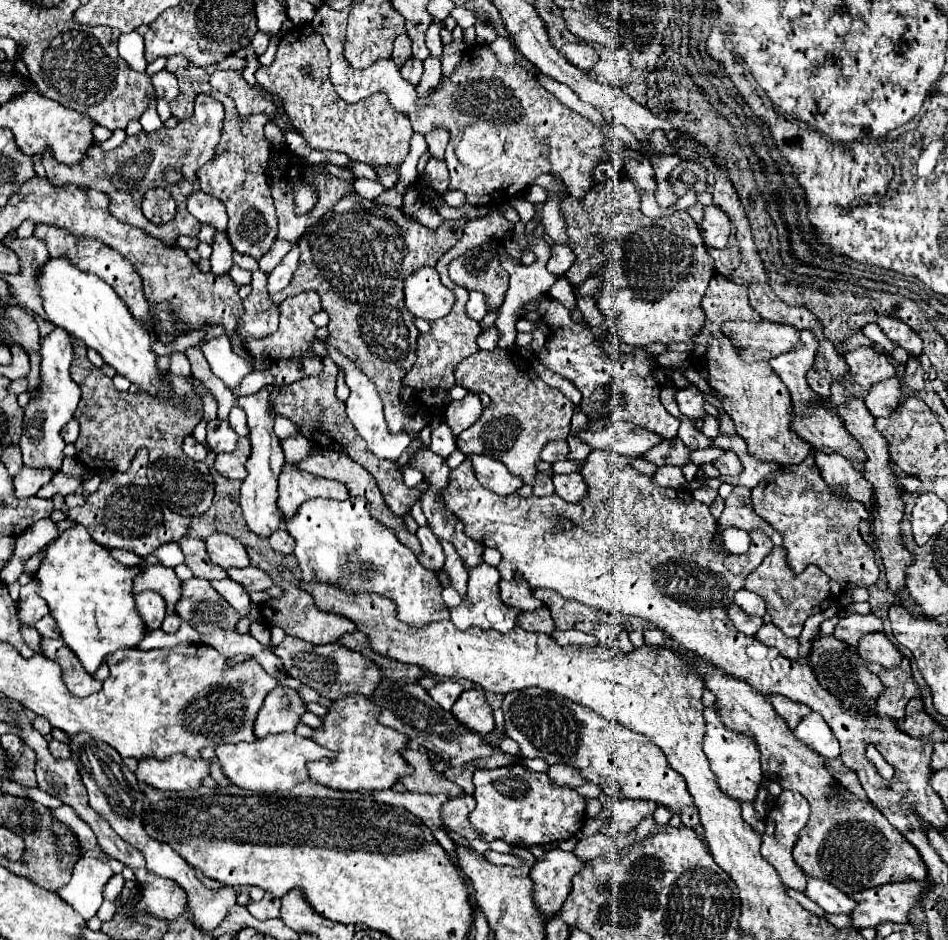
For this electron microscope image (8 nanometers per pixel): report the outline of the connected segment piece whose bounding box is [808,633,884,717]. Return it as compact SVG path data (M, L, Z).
M818 633L816 639L812 641L812 649L810 649L810 655L808 655L808 665L814 671L814 675L818 677L818 683L830 695L834 695L844 709L858 711L858 713L864 713L864 715L870 715L870 717L878 715L876 713L876 701L884 693L884 685L874 673L870 673L866 661L856 653L854 647L836 639L834 635Z

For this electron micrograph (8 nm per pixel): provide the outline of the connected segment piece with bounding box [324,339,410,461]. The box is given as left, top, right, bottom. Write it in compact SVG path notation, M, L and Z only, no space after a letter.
M328 339L324 341L326 345L326 351L330 358L344 371L344 379L346 379L346 385L350 387L350 397L348 397L348 417L352 421L352 425L356 427L356 431L360 433L360 437L368 443L368 449L378 457L378 459L388 459L388 461L398 461L398 457L402 455L402 451L410 445L410 439L408 437L394 437L388 427L386 427L386 419L384 419L384 405L382 405L382 399L380 399L380 393L376 389L376 385L372 383L372 379L368 379L358 365L354 365L354 361L340 353L334 345L328 343Z

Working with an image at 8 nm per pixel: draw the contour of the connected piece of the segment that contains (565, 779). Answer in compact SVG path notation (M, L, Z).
M552 765L548 769L548 775L550 779L556 783L556 785L570 785L570 787L578 787L578 785L584 785L586 779L580 775L578 769L570 767L570 765Z

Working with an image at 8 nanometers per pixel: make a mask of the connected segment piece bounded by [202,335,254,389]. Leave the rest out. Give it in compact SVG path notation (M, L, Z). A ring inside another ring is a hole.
M226 335L208 341L202 351L210 363L212 373L220 377L230 389L236 389L240 381L246 377L246 373L254 371L254 365L250 361L234 353L230 339Z

